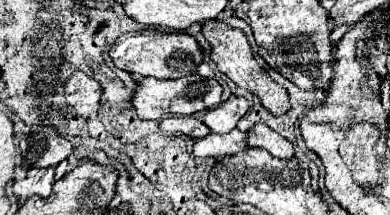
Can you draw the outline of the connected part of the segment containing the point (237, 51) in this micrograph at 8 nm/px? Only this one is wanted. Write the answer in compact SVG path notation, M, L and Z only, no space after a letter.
M213 19L213 21L203 23L203 35L211 43L211 59L213 59L213 63L217 65L217 69L223 75L227 75L235 85L239 85L239 87L251 91L253 95L257 95L261 99L263 107L267 111L271 111L273 115L283 115L283 113L289 111L289 95L287 95L287 91L281 85L277 85L269 77L269 73L255 61L255 57L251 53L251 47L249 47L249 41L247 41L243 31L233 29L229 25Z

